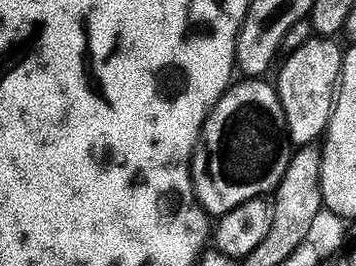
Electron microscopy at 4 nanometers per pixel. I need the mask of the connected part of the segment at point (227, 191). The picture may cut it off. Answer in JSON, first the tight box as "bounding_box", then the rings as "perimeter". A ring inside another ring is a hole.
{"bounding_box":[191,80,293,216],"perimeter":[[[243,80],[243,83],[232,85],[228,89],[227,93],[223,95],[223,99],[218,102],[217,105],[211,110],[211,114],[205,120],[203,130],[199,133],[199,141],[195,143],[195,153],[191,155],[191,183],[195,186],[195,197],[200,206],[207,211],[211,216],[222,216],[233,212],[233,208],[237,208],[241,204],[246,202],[254,202],[264,197],[263,193],[274,192],[281,180],[285,176],[287,166],[291,162],[291,156],[293,153],[293,143],[286,135],[287,121],[285,120],[285,112],[283,111],[283,105],[279,103],[279,91],[274,85],[271,86],[267,83],[267,80]],[[255,134],[279,134],[276,138],[258,138]]]}

